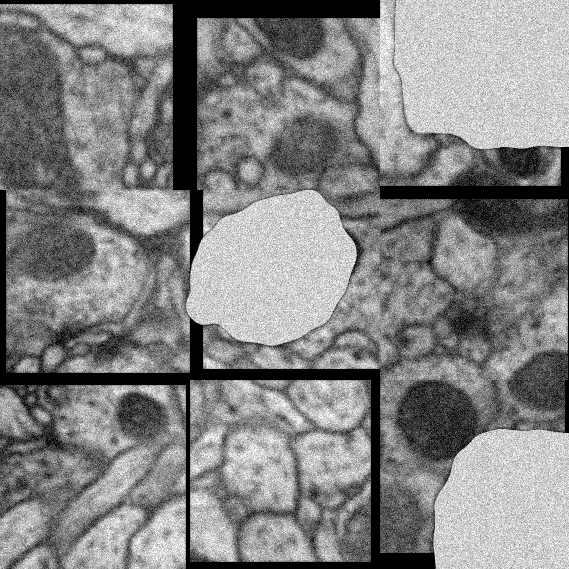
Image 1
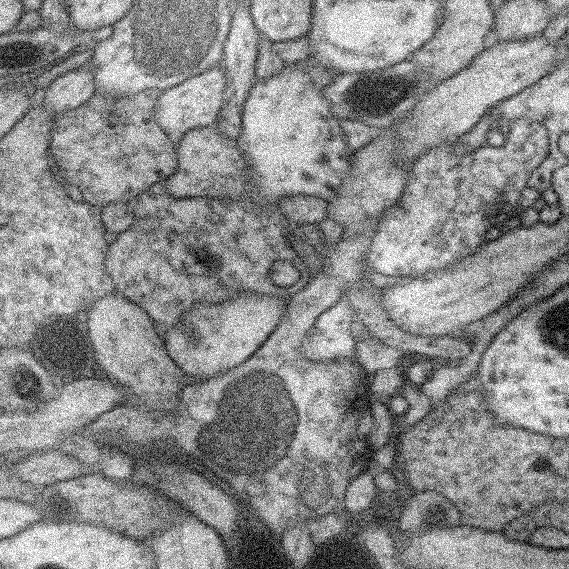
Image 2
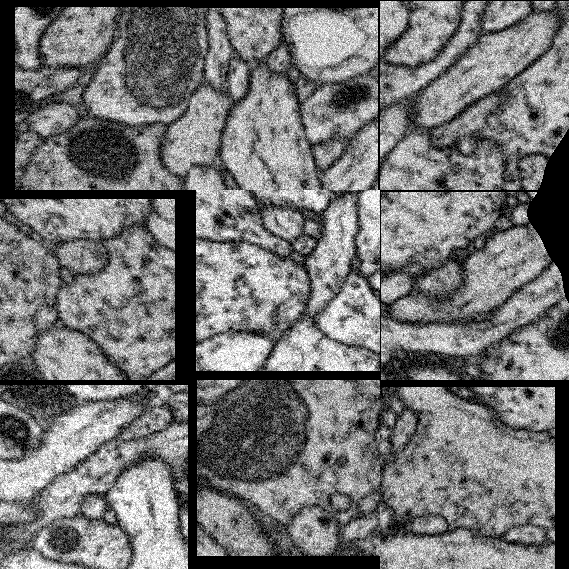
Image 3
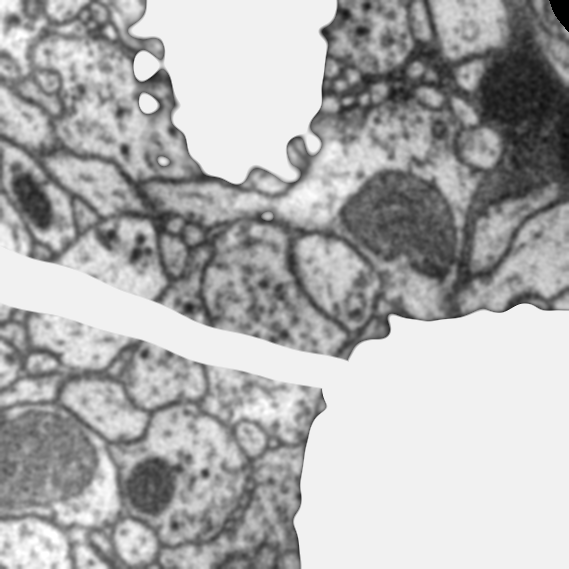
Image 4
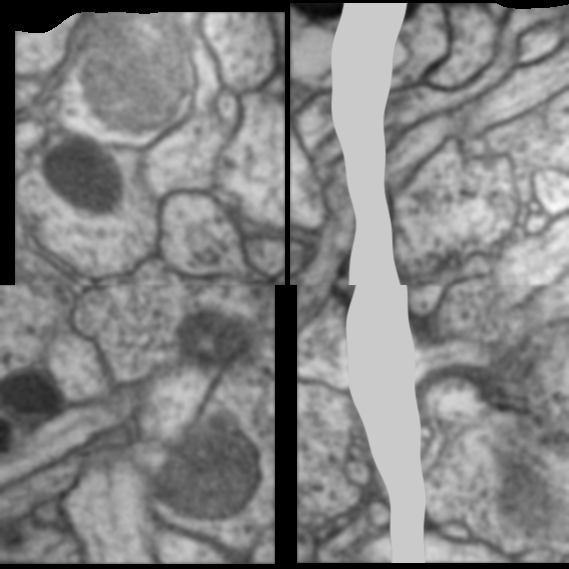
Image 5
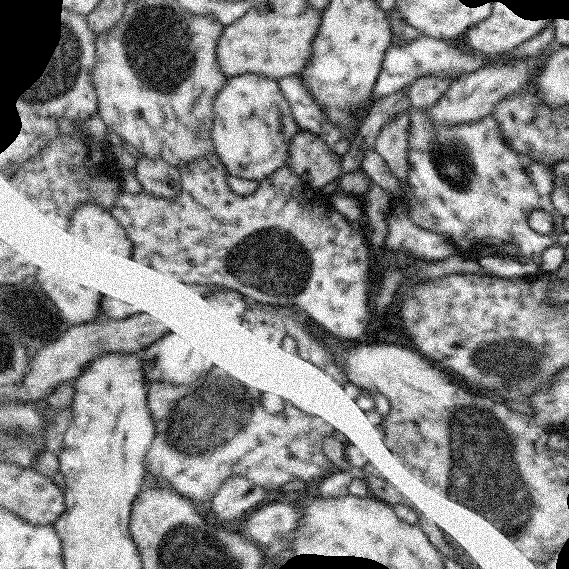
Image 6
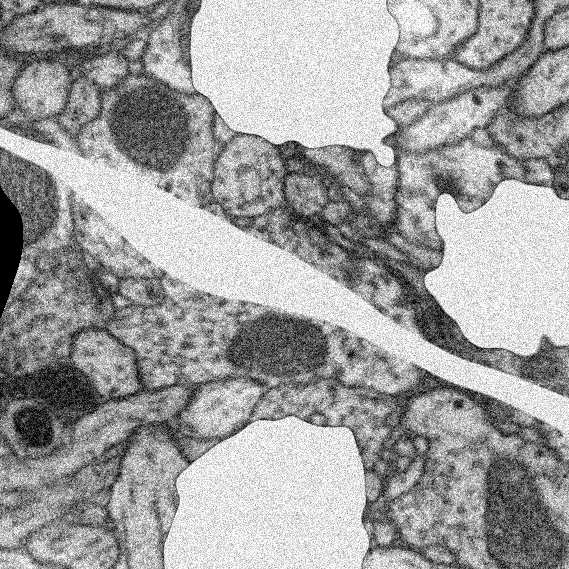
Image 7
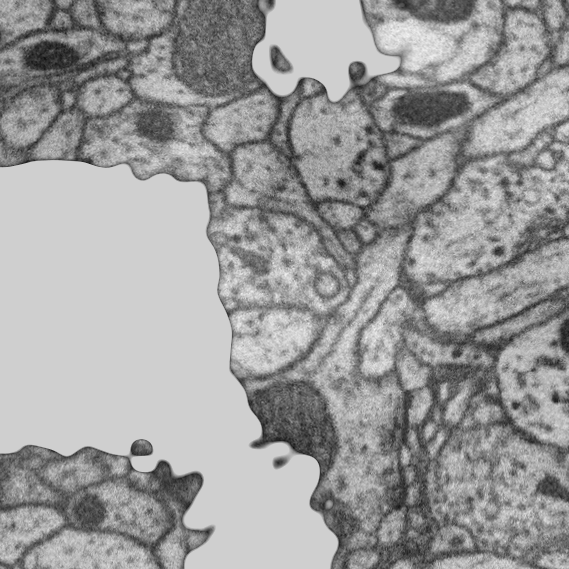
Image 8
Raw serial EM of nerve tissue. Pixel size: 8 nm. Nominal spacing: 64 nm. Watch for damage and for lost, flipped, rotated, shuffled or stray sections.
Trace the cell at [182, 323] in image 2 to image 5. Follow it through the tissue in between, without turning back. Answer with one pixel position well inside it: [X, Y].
[166, 404]

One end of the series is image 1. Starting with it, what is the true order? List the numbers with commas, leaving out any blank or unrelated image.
1, 6, 7, 5, 3, 4, 8, 2

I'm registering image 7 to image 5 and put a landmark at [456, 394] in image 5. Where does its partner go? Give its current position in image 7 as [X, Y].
[452, 411]

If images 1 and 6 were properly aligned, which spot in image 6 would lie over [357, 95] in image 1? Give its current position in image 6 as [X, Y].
[142, 479]

